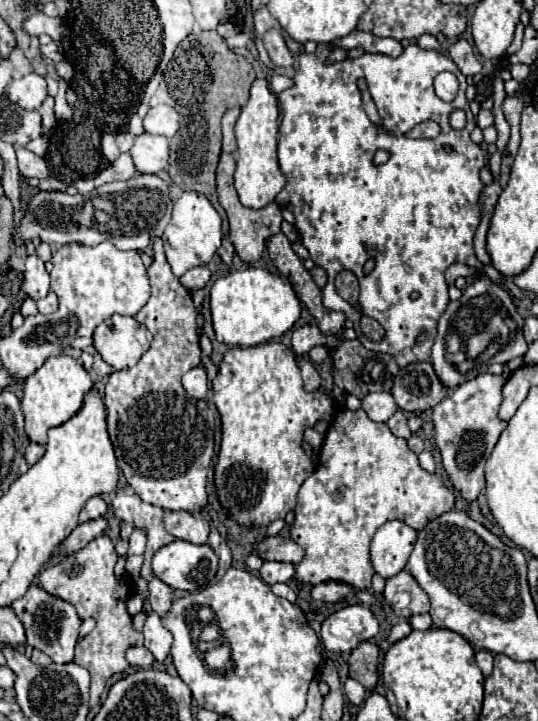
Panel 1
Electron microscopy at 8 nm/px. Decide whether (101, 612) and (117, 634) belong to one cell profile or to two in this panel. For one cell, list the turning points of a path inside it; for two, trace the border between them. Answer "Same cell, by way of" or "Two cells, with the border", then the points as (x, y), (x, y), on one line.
Same cell, by way of (106, 623)

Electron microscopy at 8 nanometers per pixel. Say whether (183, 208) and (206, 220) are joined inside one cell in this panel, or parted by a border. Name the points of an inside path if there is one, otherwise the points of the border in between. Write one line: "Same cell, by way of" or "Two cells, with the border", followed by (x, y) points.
Same cell, by way of (195, 215)

